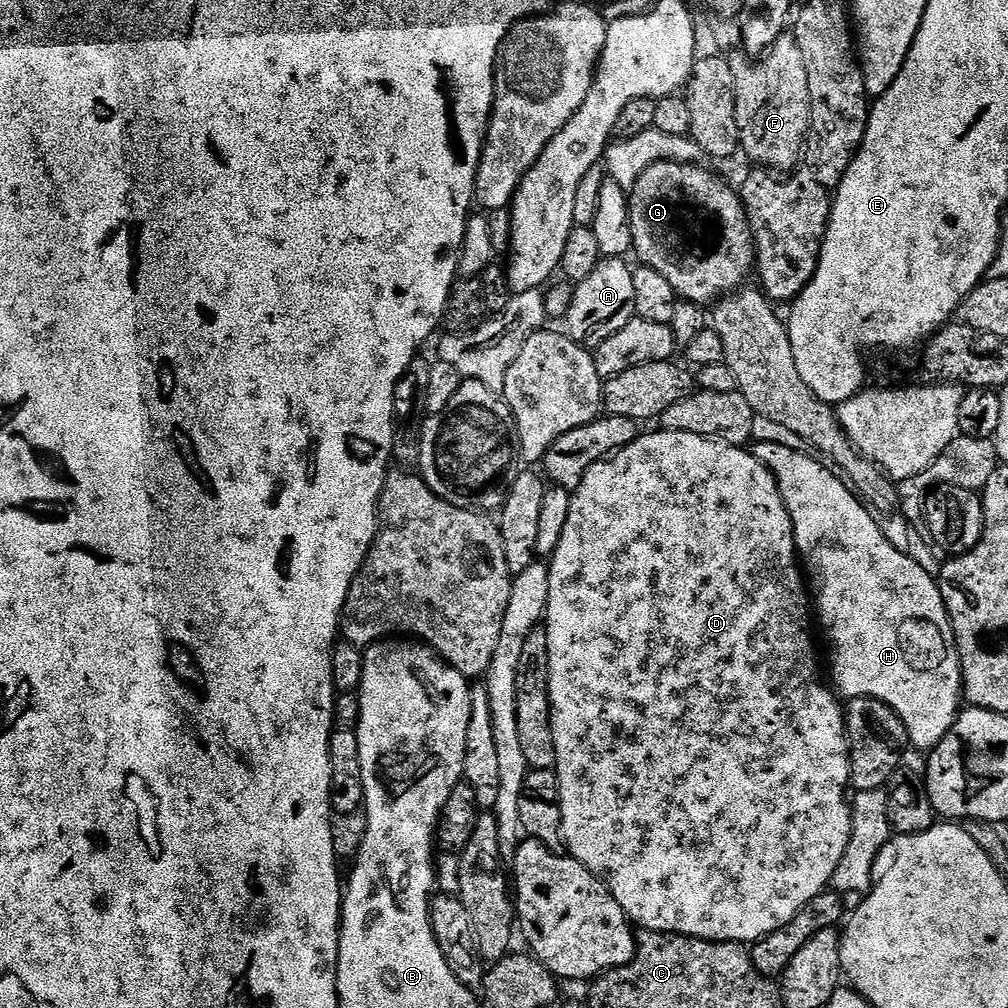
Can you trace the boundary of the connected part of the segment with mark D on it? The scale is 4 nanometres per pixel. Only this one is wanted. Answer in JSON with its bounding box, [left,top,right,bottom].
[542,430,852,946]

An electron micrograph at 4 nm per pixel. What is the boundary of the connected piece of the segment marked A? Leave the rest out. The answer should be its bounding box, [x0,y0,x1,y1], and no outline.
[566,259,637,346]

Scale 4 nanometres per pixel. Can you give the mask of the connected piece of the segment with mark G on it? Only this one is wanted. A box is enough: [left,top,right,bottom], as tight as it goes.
[627,166,736,306]

